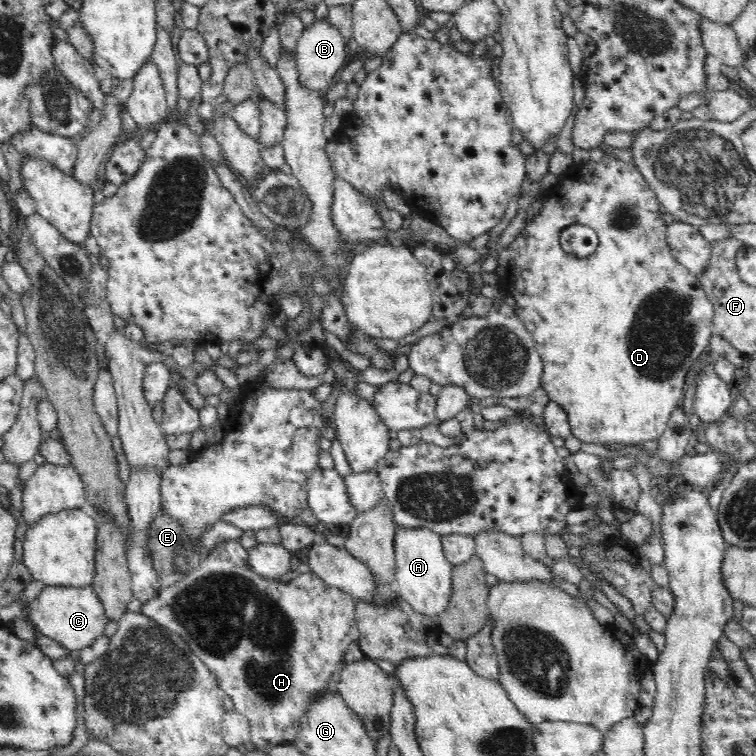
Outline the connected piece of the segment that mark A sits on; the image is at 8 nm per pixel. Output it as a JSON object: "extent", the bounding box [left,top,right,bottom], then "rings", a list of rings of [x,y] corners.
{"extent":[395,527,453,621],"rings":[[[398,527],[395,541],[395,579],[400,585],[397,596],[400,596],[415,612],[438,621],[438,616],[447,611],[452,596],[453,565],[444,557],[441,537],[428,530],[404,531]]]}

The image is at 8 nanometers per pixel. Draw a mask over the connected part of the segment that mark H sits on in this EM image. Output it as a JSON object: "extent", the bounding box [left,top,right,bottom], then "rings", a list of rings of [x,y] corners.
{"extent":[141,542,358,753],"rings":[[[240,542],[220,544],[206,560],[199,560],[197,565],[193,566],[180,581],[168,587],[162,587],[151,600],[142,603],[141,614],[148,619],[154,620],[160,627],[177,632],[189,644],[192,652],[199,656],[215,674],[220,688],[224,690],[228,697],[232,698],[235,708],[247,716],[250,725],[250,741],[255,744],[254,750],[267,753],[274,746],[294,743],[300,729],[303,727],[303,718],[314,708],[316,702],[331,693],[328,682],[330,682],[334,670],[340,669],[343,664],[343,656],[348,650],[348,645],[358,639],[356,603],[352,596],[328,585],[314,571],[299,574],[290,582],[277,582],[276,580],[260,577],[250,568],[248,552]]]}

